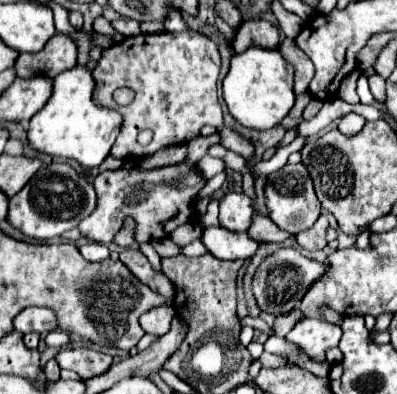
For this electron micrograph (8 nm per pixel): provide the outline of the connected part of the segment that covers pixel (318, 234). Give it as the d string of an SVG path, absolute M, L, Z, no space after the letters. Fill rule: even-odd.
M320 215L320 219L314 223L314 227L302 231L296 235L296 241L300 243L302 249L306 251L318 251L318 249L324 249L326 247L326 231L328 231L330 223L328 223L328 217L326 215Z

